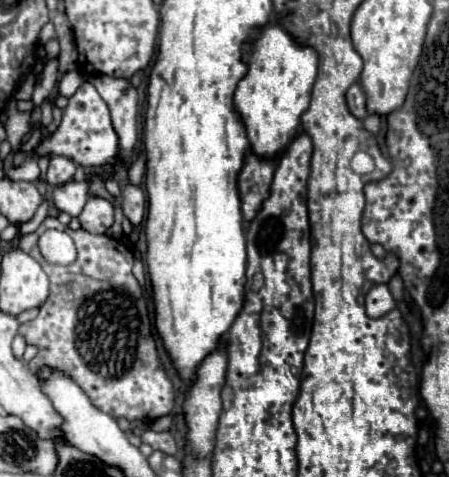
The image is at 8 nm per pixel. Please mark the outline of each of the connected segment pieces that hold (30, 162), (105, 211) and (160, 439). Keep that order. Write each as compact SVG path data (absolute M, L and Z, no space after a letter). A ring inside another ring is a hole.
M37 157L27 159L23 165L11 167L5 173L5 177L11 179L11 181L35 181L35 179L39 179L39 175L41 175L41 169L37 165Z
M93 197L87 201L83 213L79 215L81 227L89 233L105 233L113 225L113 205L105 199Z
M147 429L147 431L143 431L143 433L141 433L141 441L143 441L143 443L147 443L147 445L151 445L153 449L159 449L159 451L167 453L167 455L175 455L175 453L177 453L175 439L173 439L173 435L171 435L169 431L157 433L157 431Z

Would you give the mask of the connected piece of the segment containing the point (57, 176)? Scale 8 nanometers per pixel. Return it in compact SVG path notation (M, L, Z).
M55 155L55 157L51 159L51 163L49 163L47 173L45 173L45 181L51 183L53 187L57 187L57 185L69 183L69 181L73 179L75 171L77 171L77 165L75 165L71 159L67 159L67 157L57 157L57 155Z

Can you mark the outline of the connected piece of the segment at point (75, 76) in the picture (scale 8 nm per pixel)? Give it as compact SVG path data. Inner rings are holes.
M77 71L64 73L58 82L59 94L67 98L71 97L86 80L87 77Z

